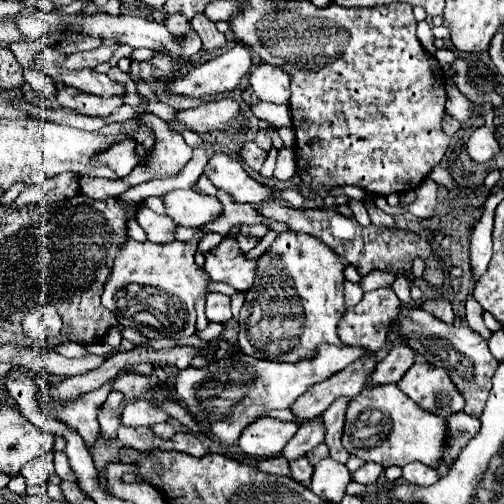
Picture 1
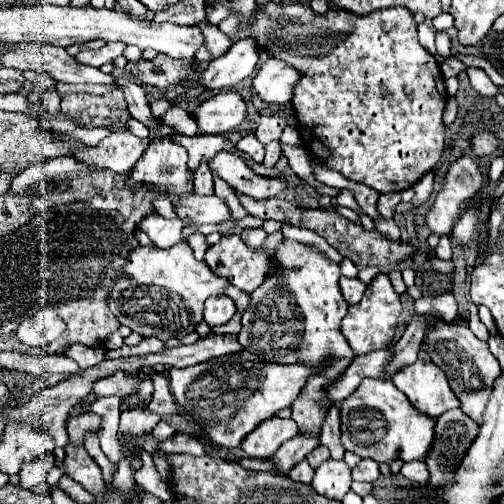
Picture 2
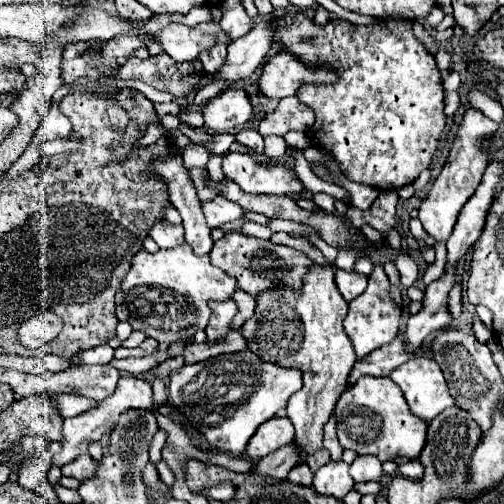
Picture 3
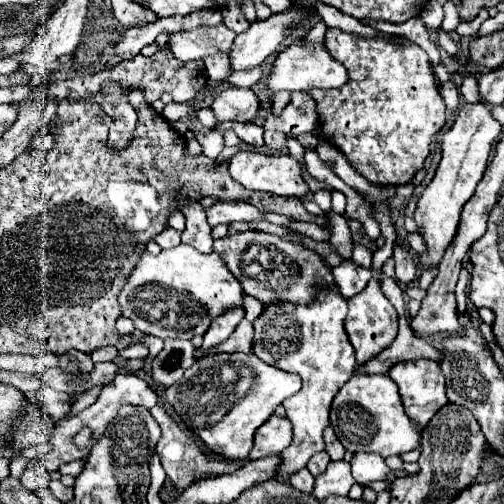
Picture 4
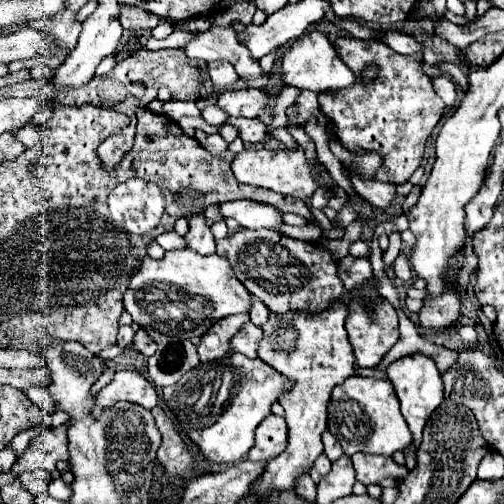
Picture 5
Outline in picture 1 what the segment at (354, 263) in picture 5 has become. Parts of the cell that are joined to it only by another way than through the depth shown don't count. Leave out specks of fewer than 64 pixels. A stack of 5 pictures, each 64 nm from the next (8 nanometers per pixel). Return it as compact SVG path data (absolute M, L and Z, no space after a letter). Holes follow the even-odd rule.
M348 280L344 282L344 300L346 300L346 308L356 306L356 304L362 300L362 294L364 294L364 290L362 290L360 284L348 282Z

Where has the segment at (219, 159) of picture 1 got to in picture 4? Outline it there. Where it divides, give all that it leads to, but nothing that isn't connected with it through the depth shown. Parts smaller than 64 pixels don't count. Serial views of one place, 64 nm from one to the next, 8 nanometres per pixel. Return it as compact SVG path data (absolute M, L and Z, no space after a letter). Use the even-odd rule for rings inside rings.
M238 152L230 158L228 170L242 186L250 190L262 190L276 196L296 196L304 198L310 194L310 186L302 176L302 162L290 154L262 154L262 152Z

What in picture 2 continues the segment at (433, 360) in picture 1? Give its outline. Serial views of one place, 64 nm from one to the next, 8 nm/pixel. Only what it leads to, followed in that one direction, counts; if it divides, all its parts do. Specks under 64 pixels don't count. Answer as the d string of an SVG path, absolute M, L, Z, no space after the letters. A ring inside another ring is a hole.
M438 322L434 326L432 332L428 332L426 336L426 352L430 356L430 360L440 366L450 382L452 392L456 394L456 398L460 400L460 408L478 424L484 424L484 410L486 404L490 400L494 382L500 376L500 366L498 360L492 356L492 352L488 350L488 344L478 340L466 326L456 326L456 324L444 324Z

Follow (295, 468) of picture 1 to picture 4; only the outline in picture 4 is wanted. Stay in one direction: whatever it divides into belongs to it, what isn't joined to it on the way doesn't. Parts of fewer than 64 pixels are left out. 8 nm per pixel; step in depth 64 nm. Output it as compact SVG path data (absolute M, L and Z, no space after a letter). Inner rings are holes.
M302 468L300 472L292 474L292 476L290 476L290 484L292 484L296 490L304 492L304 494L312 494L312 492L314 492L314 476L308 472L308 468Z

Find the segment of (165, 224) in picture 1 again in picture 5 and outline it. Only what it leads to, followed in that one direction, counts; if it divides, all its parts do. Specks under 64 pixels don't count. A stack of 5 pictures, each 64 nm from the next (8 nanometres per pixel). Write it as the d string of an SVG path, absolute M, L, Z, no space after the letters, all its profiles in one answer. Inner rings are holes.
M164 232L164 234L160 234L158 238L156 238L156 242L164 248L164 250L184 250L184 248L188 248L186 246L186 240L178 234L178 232Z

